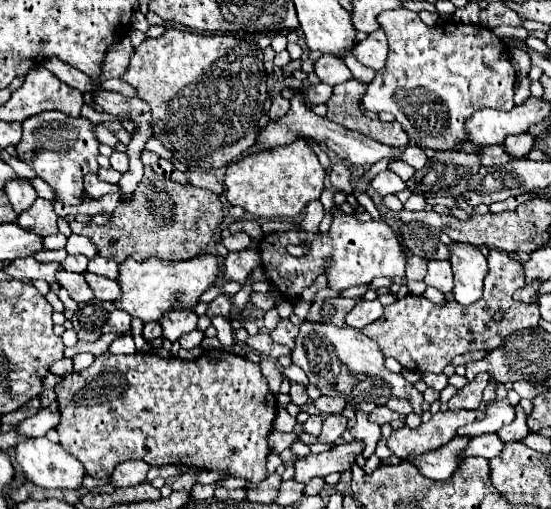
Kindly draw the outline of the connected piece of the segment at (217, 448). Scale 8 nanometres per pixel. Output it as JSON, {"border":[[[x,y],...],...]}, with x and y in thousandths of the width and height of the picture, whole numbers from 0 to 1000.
{"border":[[[374,686],[359,705],[348,705],[348,709],[334,709],[334,705],[323,705],[323,701],[287,701],[283,694],[243,694],[243,697],[181,697],[171,705],[171,713],[145,729],[145,733],[123,733],[116,737],[113,752],[102,760],[102,780],[105,780],[105,796],[109,796],[109,835],[105,835],[105,855],[109,855],[109,874],[127,890],[134,894],[142,906],[152,910],[156,917],[156,929],[163,937],[174,937],[174,941],[189,941],[189,937],[200,937],[211,921],[211,914],[218,914],[221,906],[232,906],[232,902],[254,902],[254,906],[265,906],[269,914],[338,914],[338,917],[356,917],[356,921],[374,921],[374,925],[396,925],[396,929],[407,929],[414,937],[432,937],[432,941],[450,941],[450,953],[443,957],[446,965],[461,961],[472,945],[479,945],[486,937],[486,925],[483,925],[483,898],[490,894],[490,882],[486,882],[486,851],[494,847],[494,827],[501,819],[501,780],[490,772],[486,764],[486,752],[483,752],[483,741],[475,737],[472,729],[472,717],[457,713],[454,705],[446,701],[436,701],[436,697],[425,697],[425,694],[414,694],[414,690],[399,690],[399,686]]]}

